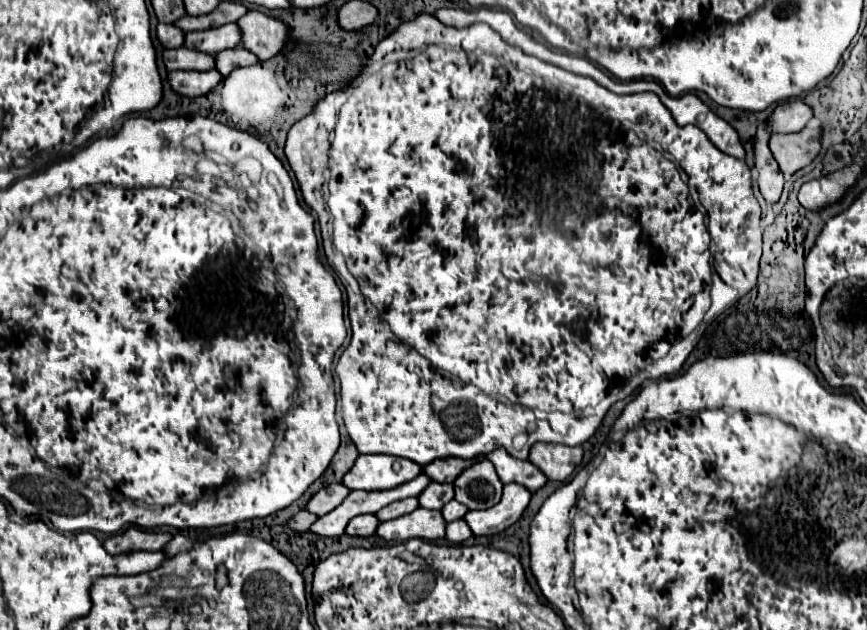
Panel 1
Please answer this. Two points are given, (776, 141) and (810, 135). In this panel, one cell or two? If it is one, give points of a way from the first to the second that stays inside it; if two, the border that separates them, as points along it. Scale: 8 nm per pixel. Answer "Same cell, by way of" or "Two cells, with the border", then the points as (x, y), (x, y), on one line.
Same cell, by way of (793, 140)

